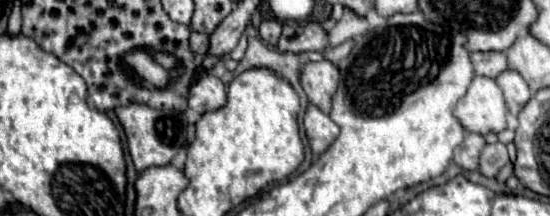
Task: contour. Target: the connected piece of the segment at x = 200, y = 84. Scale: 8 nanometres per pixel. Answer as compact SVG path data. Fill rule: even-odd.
M205 74L201 80L197 80L195 86L191 86L189 94L189 108L193 108L199 114L205 114L209 110L217 110L225 104L225 84L215 78L213 74Z

